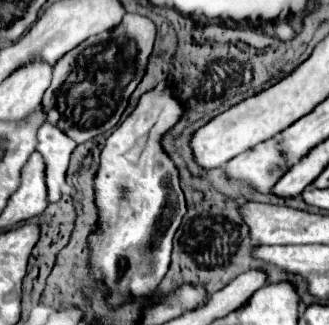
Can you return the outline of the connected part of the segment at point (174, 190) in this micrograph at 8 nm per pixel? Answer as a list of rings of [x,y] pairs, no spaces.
[[[170,82],[162,90],[150,90],[142,94],[134,112],[110,134],[100,156],[100,170],[96,174],[96,206],[100,208],[98,232],[88,238],[92,250],[92,272],[100,274],[104,284],[110,288],[110,306],[120,306],[132,294],[134,298],[152,296],[164,278],[170,264],[172,236],[186,214],[186,200],[180,188],[180,174],[176,162],[162,148],[164,134],[174,128],[186,114],[184,102],[178,98],[178,88]]]

